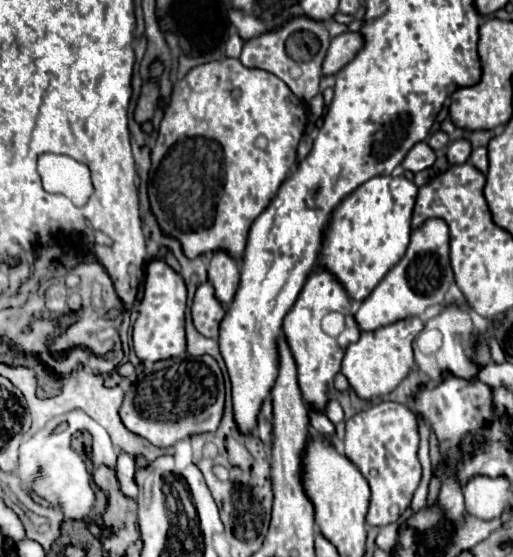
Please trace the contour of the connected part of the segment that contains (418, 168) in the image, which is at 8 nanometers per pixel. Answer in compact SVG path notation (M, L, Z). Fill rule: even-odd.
M420 142L420 144L416 144L416 146L408 152L408 156L406 156L404 162L402 162L402 168L416 174L416 172L422 172L422 170L426 170L426 168L432 168L434 160L436 160L434 150L432 150L426 142Z

